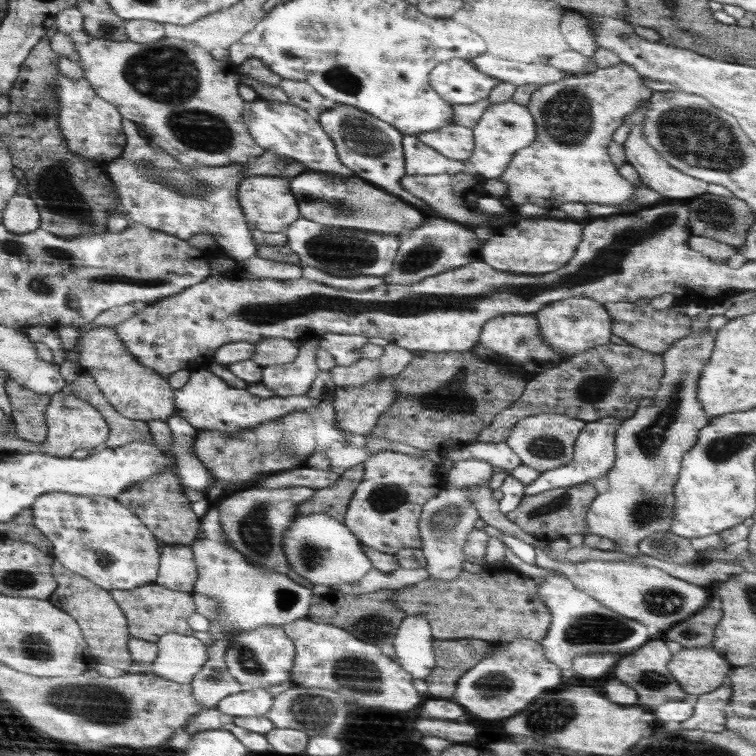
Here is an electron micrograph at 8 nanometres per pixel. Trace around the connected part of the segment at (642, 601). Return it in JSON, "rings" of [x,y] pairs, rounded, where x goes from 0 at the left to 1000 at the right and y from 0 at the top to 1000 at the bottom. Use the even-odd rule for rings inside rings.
{"rings":[[[705,722],[709,731],[710,749],[720,754],[734,754],[751,761],[754,769],[765,779],[778,784],[794,799],[852,825],[860,833],[860,844],[884,836],[889,828],[913,817],[918,811],[937,800],[939,791],[930,775],[923,775],[886,759],[849,742],[815,741],[812,743],[794,743],[794,741],[772,741],[762,746],[746,746],[734,738],[726,737],[720,728]]]}

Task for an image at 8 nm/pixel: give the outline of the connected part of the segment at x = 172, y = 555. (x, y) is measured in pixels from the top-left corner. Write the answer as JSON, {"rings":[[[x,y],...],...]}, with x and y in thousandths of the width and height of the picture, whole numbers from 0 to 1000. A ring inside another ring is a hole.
{"rings":[[[222,720],[216,724],[206,772],[222,780],[254,783],[261,765],[262,754],[251,721]]]}

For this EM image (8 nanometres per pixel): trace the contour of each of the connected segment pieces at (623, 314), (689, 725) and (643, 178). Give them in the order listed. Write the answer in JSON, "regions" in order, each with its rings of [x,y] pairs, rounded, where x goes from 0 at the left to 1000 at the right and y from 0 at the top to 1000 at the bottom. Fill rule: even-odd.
{"regions":[[[[802,399],[798,403],[811,422],[810,442],[820,444],[835,456],[869,470],[915,440],[914,425],[906,417],[899,417],[899,410],[894,405],[886,405],[881,410],[858,410],[857,405],[848,407],[839,399]]],[[[955,905],[937,919],[929,918],[922,923],[918,942],[910,952],[901,955],[901,966],[929,966],[933,968],[952,970],[959,963],[964,944],[968,906]]],[[[857,135],[849,138],[847,143],[841,143],[839,148],[833,148],[831,153],[823,156],[823,165],[833,165],[833,177],[831,177],[831,183],[824,188],[828,212],[841,224],[847,234],[847,241],[860,247],[861,251],[870,254],[876,265],[892,265],[892,262],[894,262],[894,265],[899,265],[899,267],[906,267],[935,255],[938,245],[934,241],[926,239],[923,235],[915,235],[915,233],[910,233],[910,230],[902,230],[902,228],[894,225],[892,220],[881,217],[881,214],[873,209],[870,198],[865,198],[865,196],[852,185],[849,171],[852,171],[854,144],[857,144]]]]}

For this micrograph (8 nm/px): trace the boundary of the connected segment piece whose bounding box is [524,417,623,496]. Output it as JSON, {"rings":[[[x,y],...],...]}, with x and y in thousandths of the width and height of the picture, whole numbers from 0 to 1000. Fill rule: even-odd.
{"rings":[[[810,552],[775,560],[759,587],[757,610],[747,616],[714,626],[706,638],[701,638],[693,644],[693,656],[706,656],[724,648],[772,640],[780,632],[804,627],[813,614],[812,579],[815,579],[815,571],[823,560],[823,556]]]}

